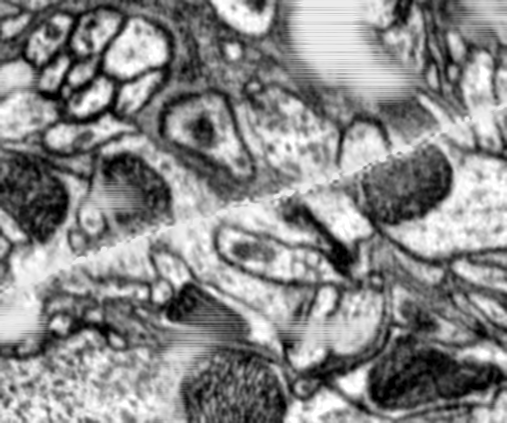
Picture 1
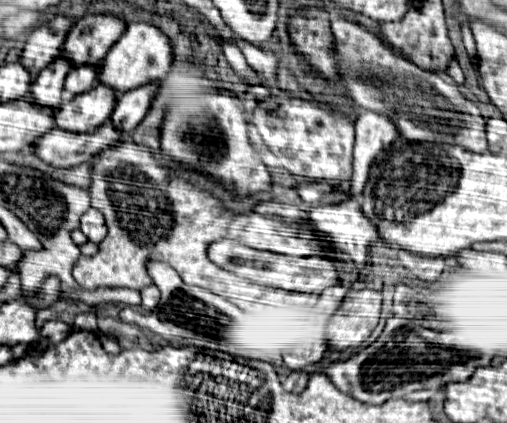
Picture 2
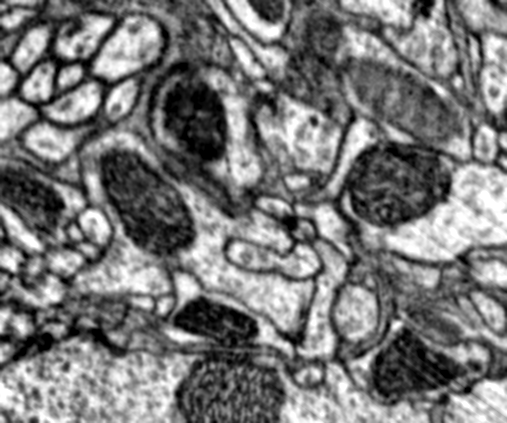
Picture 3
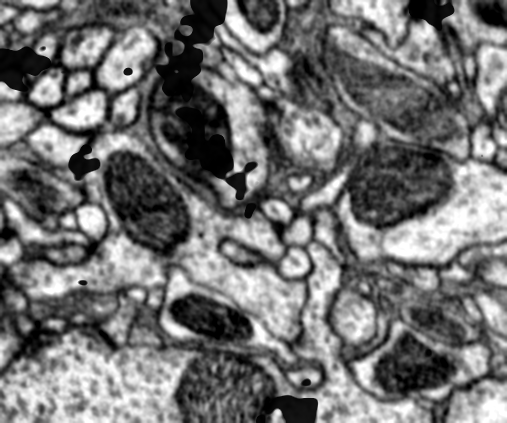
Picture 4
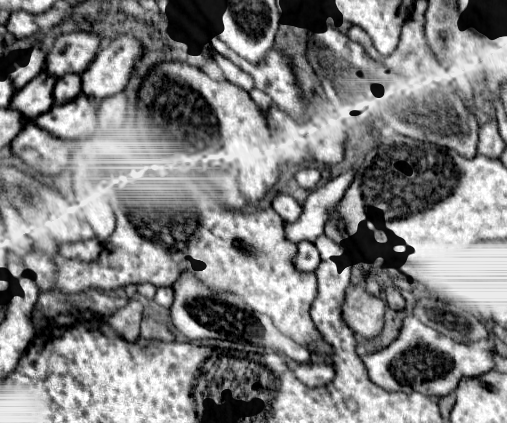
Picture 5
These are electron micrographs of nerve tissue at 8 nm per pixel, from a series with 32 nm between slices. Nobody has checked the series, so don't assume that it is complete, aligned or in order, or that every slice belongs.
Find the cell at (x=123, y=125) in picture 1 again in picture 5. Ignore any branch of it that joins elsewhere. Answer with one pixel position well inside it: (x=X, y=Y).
(x=43, y=151)

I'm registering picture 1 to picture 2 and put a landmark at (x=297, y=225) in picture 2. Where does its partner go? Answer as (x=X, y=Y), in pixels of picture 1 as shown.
(x=288, y=210)

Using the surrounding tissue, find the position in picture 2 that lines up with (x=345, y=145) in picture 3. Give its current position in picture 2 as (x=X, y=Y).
(x=358, y=144)

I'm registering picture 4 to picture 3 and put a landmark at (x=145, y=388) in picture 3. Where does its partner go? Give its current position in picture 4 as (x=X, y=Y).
(x=144, y=386)

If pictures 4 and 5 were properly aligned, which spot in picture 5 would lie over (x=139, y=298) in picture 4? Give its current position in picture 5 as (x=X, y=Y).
(x=148, y=294)

